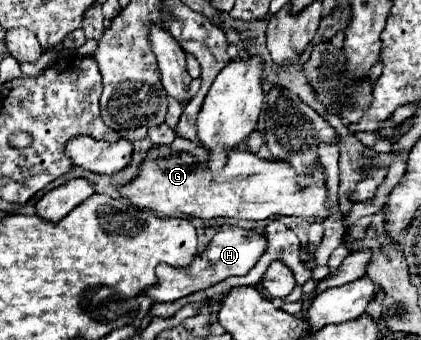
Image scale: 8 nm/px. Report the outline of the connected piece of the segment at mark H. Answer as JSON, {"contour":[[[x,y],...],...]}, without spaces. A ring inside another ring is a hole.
{"contour":[[[229,226],[213,236],[209,248],[203,254],[199,254],[197,260],[193,260],[189,268],[173,268],[167,264],[159,264],[157,266],[157,278],[159,278],[157,288],[151,288],[147,296],[157,302],[175,302],[197,290],[205,290],[229,276],[245,276],[257,264],[257,260],[265,254],[265,250],[267,250],[267,238],[263,232]]]}

